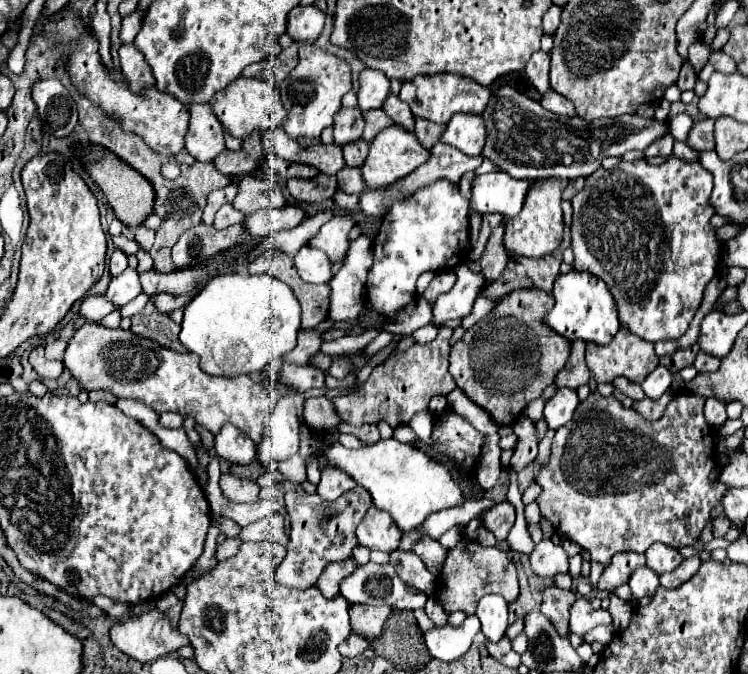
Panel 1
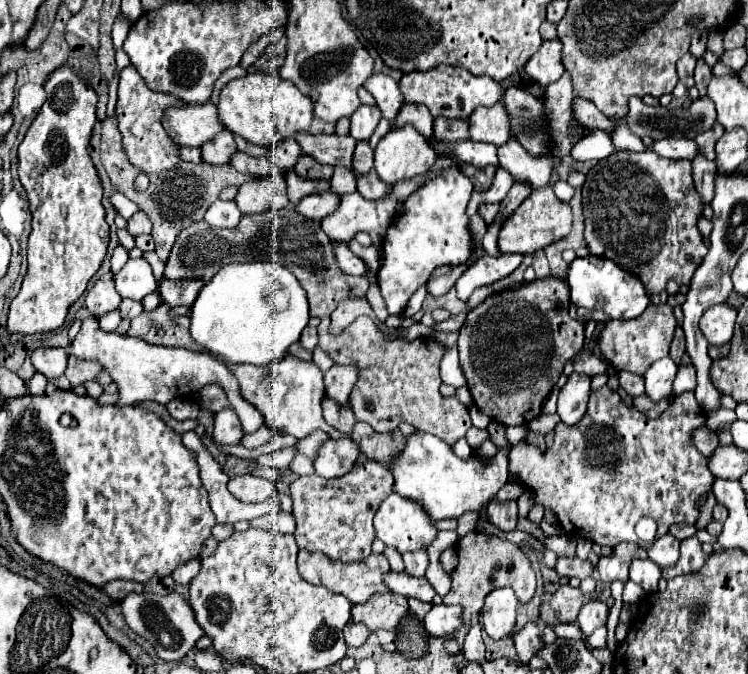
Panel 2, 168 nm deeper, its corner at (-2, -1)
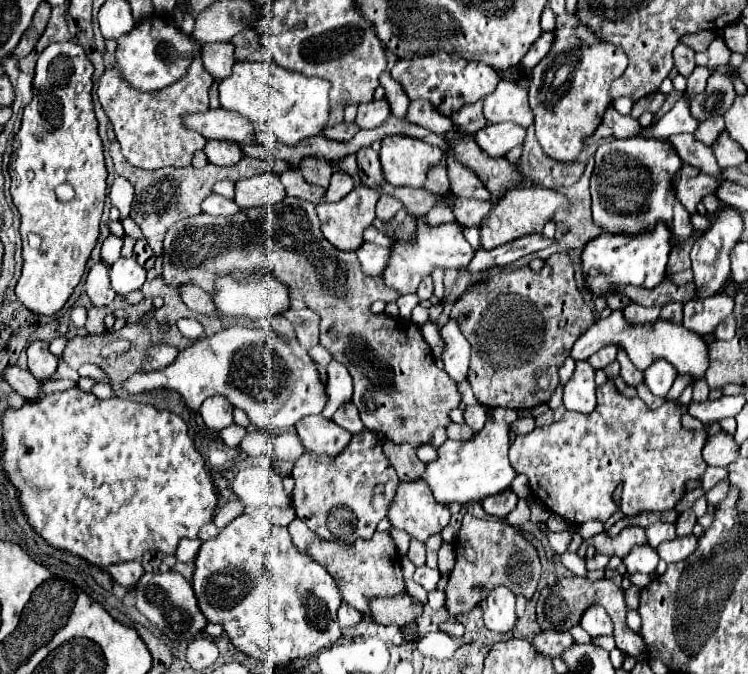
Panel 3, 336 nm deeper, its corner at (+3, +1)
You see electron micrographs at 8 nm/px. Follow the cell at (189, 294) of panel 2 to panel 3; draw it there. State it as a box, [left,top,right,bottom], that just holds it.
[177,283,213,315]

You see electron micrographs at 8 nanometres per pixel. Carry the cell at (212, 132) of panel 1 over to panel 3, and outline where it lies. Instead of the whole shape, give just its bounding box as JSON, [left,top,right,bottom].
[205,141,241,165]

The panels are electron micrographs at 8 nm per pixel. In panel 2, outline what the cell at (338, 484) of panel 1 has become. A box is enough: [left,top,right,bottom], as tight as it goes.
[314,439,360,479]

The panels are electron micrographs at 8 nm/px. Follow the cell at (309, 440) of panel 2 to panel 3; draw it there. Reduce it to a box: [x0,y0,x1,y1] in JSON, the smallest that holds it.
[321,361,353,419]

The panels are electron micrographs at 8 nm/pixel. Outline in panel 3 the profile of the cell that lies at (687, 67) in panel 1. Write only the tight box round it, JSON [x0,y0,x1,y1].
[673,43,695,77]

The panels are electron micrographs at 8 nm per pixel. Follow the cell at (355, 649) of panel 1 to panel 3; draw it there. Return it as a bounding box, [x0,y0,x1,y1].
[339,603,363,627]

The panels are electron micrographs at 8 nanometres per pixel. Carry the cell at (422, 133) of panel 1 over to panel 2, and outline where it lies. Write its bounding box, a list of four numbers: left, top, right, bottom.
[434,117,470,143]

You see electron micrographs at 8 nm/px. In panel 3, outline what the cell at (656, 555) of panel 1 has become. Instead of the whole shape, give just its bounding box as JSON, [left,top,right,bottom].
[647,523,675,549]

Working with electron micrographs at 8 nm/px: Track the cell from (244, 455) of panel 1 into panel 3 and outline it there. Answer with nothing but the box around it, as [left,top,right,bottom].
[199,397,233,431]

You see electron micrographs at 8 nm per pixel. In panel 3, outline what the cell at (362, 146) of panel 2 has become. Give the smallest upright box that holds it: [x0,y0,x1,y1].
[357,149,383,189]

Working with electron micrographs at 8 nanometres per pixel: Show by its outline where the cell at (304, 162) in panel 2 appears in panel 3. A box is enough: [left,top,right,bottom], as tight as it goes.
[299,157,333,187]

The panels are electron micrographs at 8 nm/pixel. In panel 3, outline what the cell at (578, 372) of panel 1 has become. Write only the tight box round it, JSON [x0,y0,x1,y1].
[595,345,617,369]

